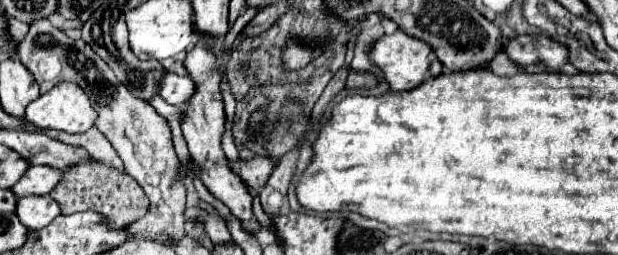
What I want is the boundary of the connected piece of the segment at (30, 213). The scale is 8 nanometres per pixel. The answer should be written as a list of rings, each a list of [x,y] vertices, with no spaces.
[[[50,195],[22,197],[16,207],[16,215],[28,229],[44,229],[60,215],[60,203]]]

